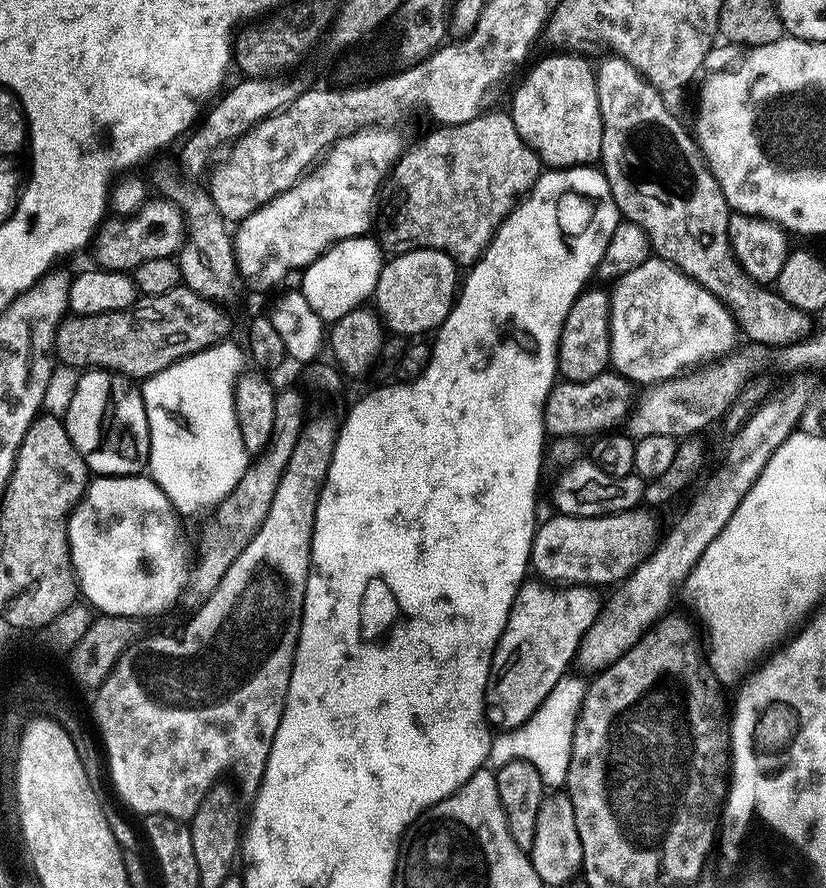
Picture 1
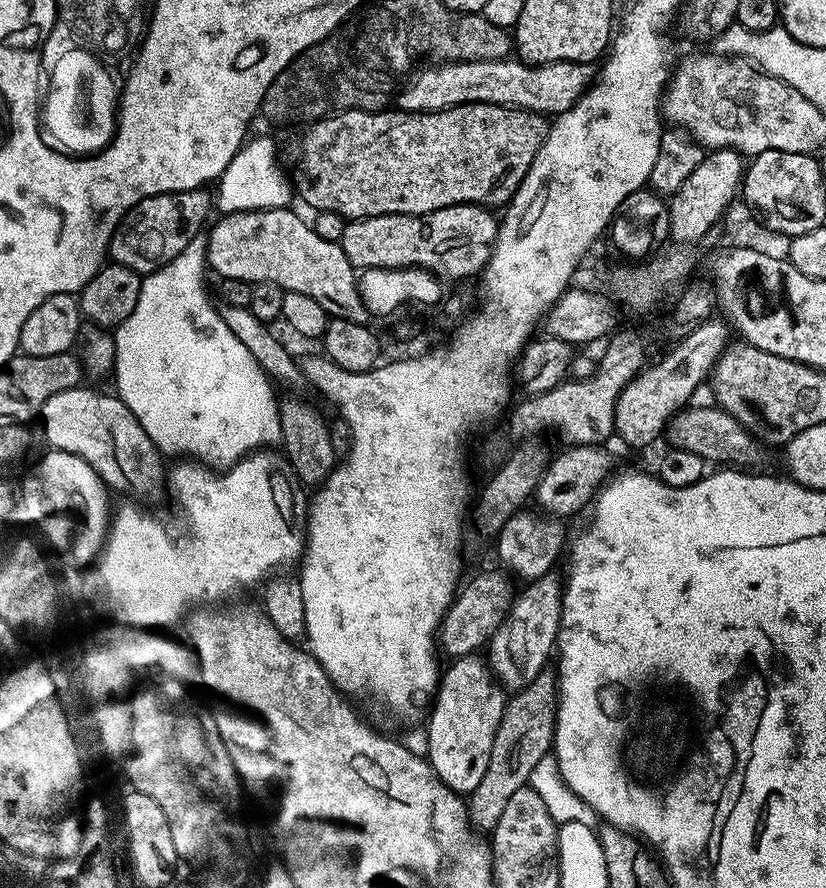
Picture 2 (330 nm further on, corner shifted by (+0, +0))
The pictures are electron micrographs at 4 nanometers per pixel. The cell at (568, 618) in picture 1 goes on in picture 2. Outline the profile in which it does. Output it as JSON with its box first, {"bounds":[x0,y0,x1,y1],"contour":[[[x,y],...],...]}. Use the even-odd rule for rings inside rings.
{"bounds":[426,655,506,794],"contour":[[[479,655],[457,656],[449,664],[445,672],[443,669],[430,704],[426,759],[450,791],[471,794],[486,774],[490,746],[494,746],[494,734],[502,722],[506,692]]]}

